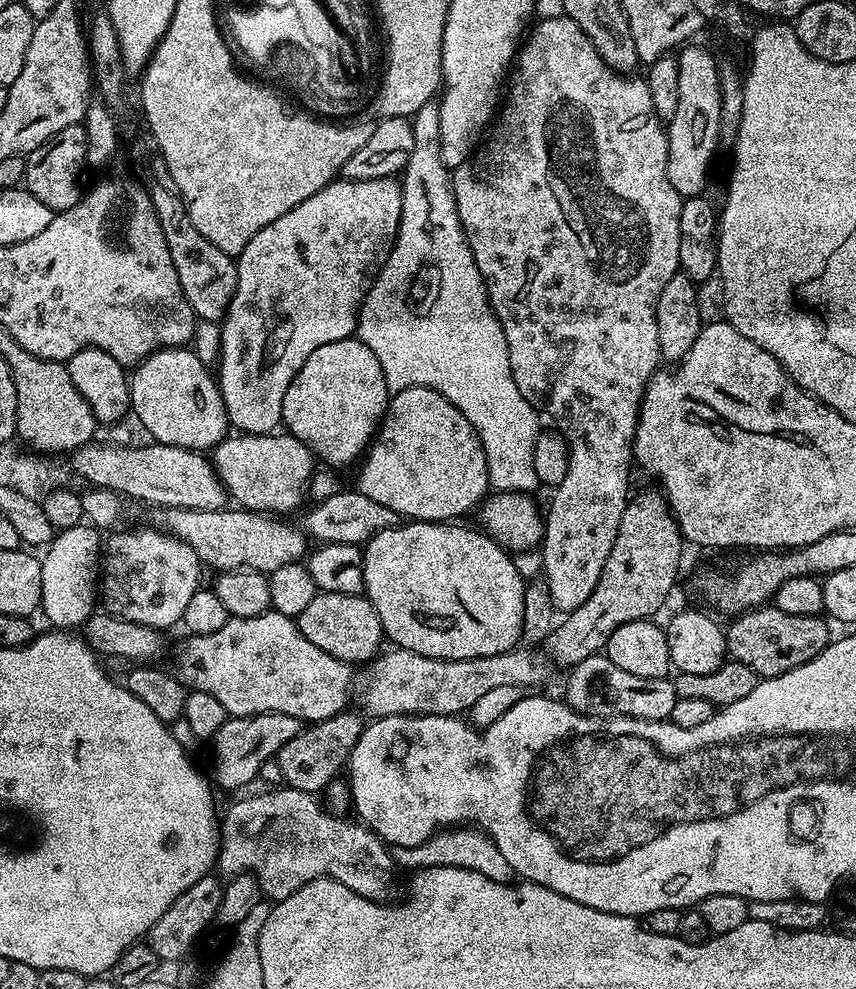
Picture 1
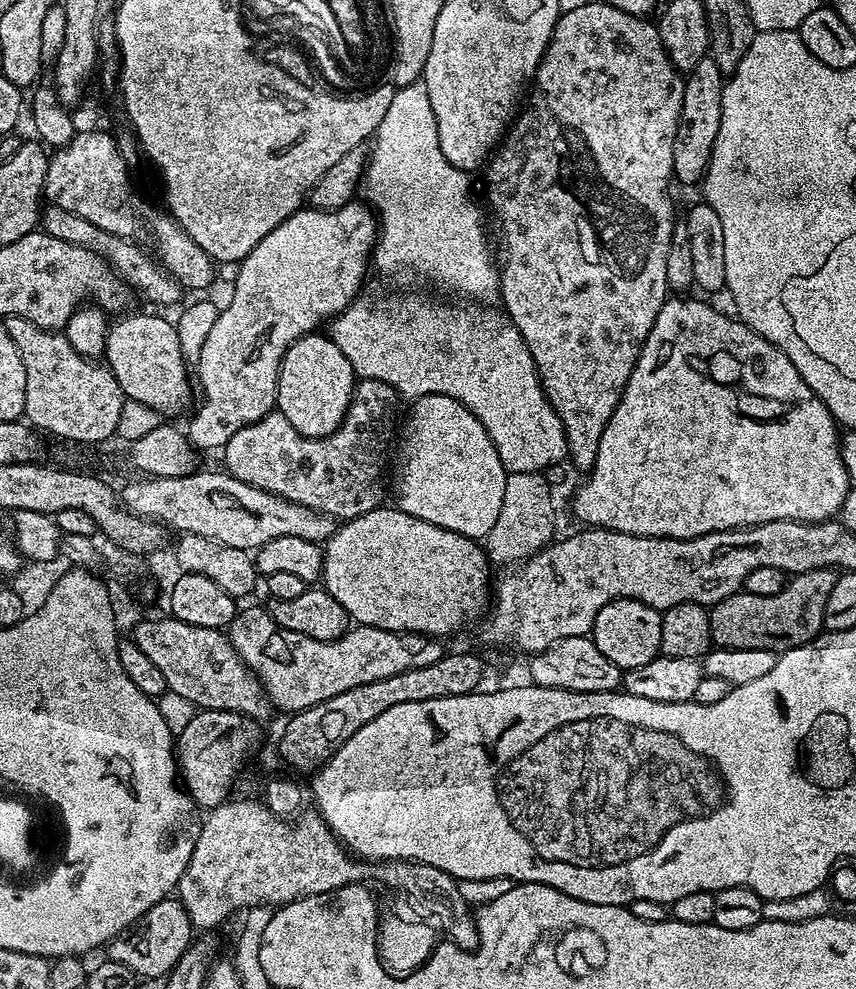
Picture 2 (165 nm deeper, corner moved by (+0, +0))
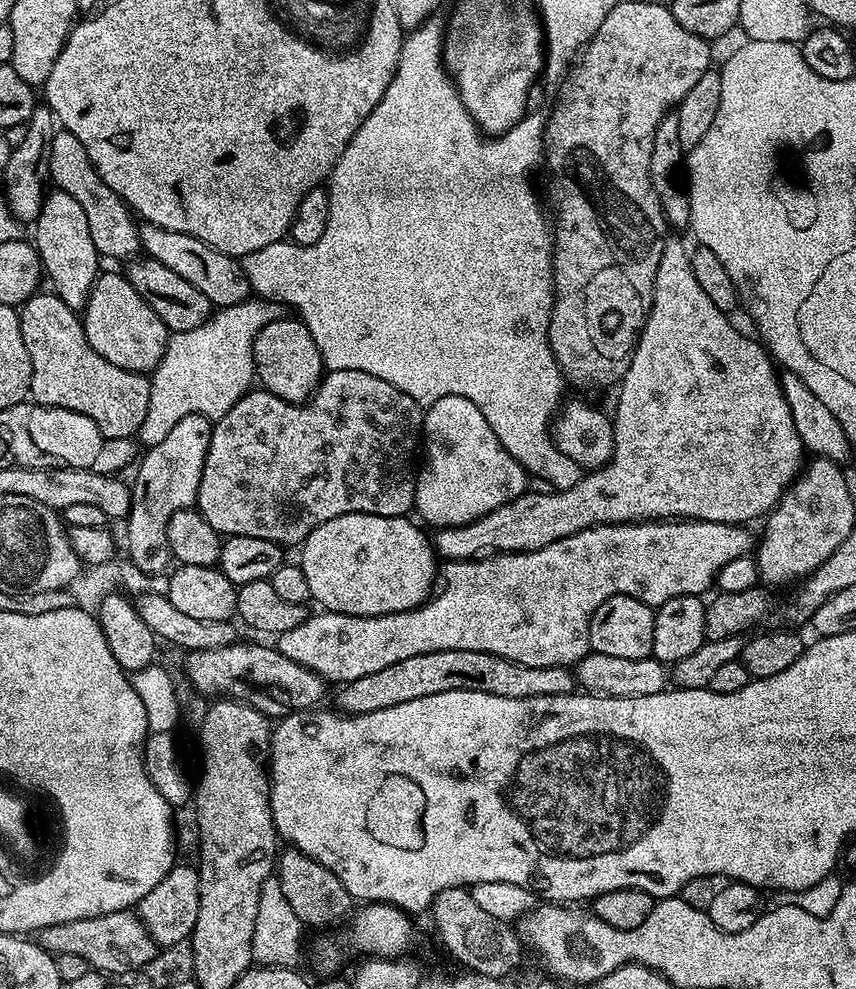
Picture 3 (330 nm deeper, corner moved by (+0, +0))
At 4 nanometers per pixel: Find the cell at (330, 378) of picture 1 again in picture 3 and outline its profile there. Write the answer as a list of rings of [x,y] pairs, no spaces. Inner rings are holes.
[[[299,318],[275,320],[262,326],[252,343],[252,362],[259,383],[260,380],[264,383],[261,384],[263,391],[272,392],[291,404],[303,404],[316,391],[325,371],[318,346],[314,346],[310,330]]]

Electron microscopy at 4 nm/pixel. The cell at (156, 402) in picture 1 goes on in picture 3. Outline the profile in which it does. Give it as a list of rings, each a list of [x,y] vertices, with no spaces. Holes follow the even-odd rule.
[[[108,270],[101,271],[94,282],[82,313],[82,323],[89,346],[98,350],[106,362],[114,362],[114,366],[122,366],[122,370],[145,374],[159,366],[170,335],[162,318],[158,318],[142,294],[130,286],[127,275],[120,273],[119,276]]]

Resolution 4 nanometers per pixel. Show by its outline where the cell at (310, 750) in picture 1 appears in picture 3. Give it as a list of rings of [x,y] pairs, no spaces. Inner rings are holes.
[[[438,650],[430,654],[414,654],[414,658],[406,658],[402,662],[394,662],[394,666],[386,666],[386,670],[378,670],[375,674],[366,674],[366,678],[358,678],[357,680],[349,680],[337,687],[335,707],[341,713],[349,716],[361,716],[362,714],[370,714],[374,710],[386,710],[390,706],[402,706],[402,702],[414,702],[414,698],[430,698],[430,694],[446,694],[446,690],[474,690],[482,694],[494,694],[502,698],[534,698],[535,696],[566,696],[573,691],[574,676],[567,667],[559,668],[558,666],[522,666],[518,662],[510,662],[506,658],[498,658],[494,654],[486,654],[478,650]]]

